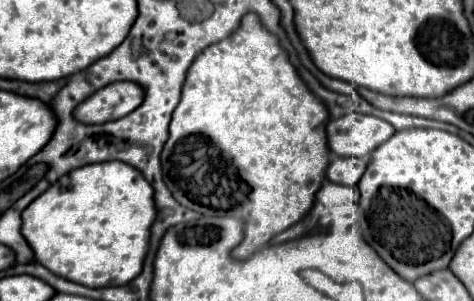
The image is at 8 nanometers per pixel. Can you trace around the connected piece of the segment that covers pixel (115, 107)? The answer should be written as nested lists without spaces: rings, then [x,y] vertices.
[[[112,82],[76,108],[76,120],[84,124],[102,124],[118,120],[136,110],[144,100],[144,88],[136,82]]]

